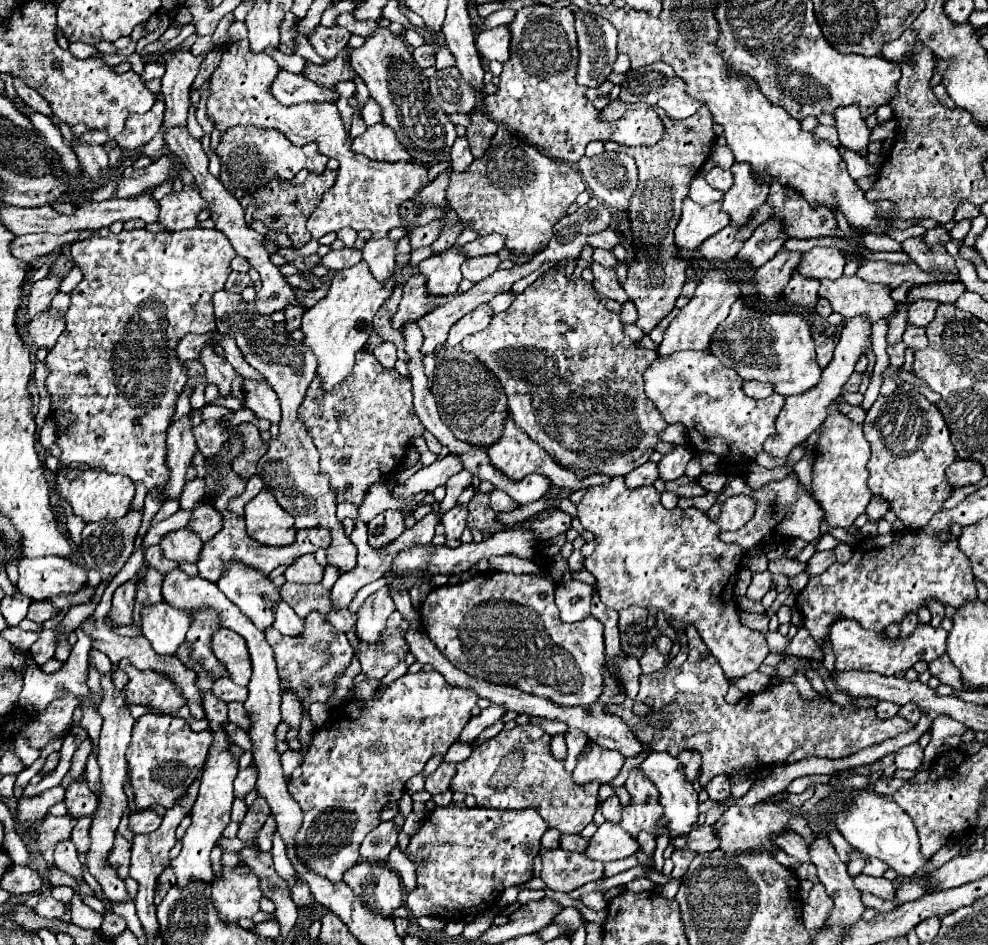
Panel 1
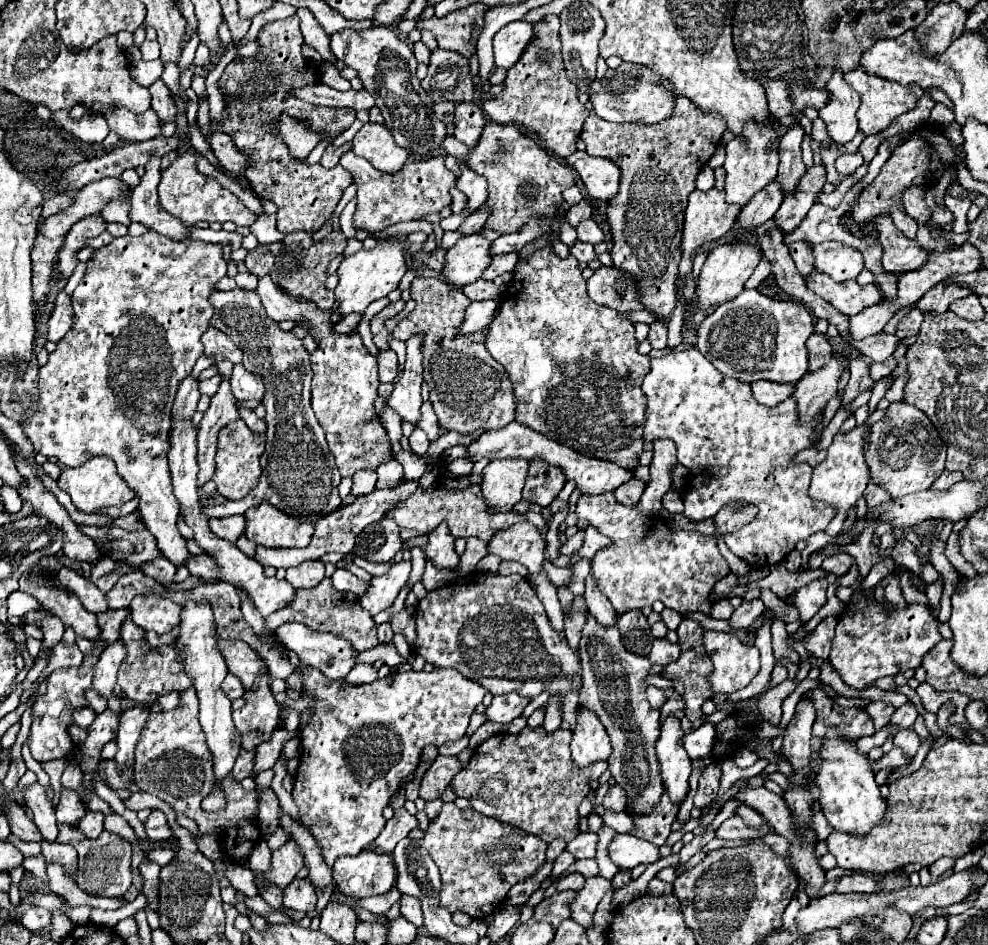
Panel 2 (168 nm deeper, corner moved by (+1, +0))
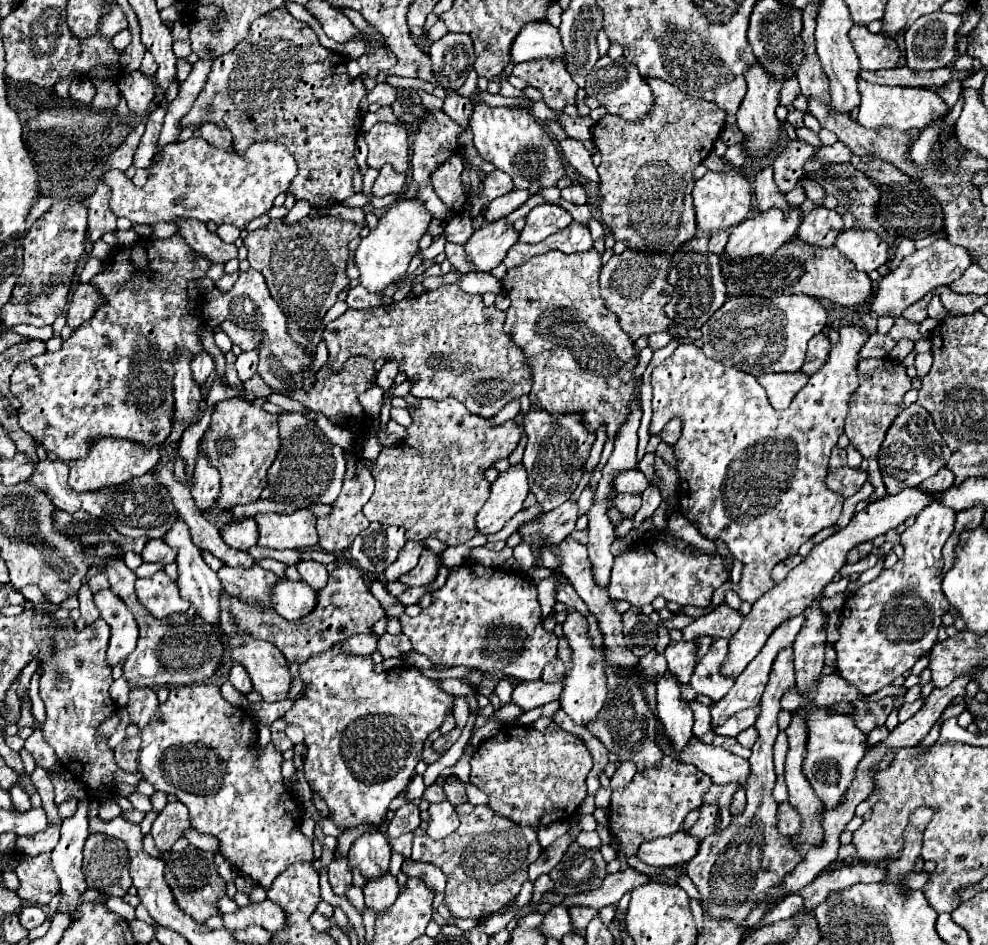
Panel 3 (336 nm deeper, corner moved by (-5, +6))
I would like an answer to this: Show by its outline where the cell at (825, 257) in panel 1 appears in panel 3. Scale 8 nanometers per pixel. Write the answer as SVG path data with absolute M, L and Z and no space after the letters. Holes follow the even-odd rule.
M854 226L840 232L840 238L836 238L834 246L838 246L838 250L862 272L872 272L888 262L890 244L868 228Z

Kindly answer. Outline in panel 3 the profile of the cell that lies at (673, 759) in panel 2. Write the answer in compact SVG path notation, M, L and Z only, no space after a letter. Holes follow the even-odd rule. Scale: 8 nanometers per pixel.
M658 678L656 682L658 718L664 724L670 742L676 750L682 750L692 734L694 716L688 702L680 696L680 684L676 678Z

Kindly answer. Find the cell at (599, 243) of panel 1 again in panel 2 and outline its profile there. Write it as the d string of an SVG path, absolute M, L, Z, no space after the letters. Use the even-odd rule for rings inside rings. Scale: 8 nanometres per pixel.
M588 220L588 222L580 224L580 226L576 228L576 232L578 232L578 240L590 242L590 244L600 244L600 242L604 242L604 232L602 232L602 228L600 228L594 220Z

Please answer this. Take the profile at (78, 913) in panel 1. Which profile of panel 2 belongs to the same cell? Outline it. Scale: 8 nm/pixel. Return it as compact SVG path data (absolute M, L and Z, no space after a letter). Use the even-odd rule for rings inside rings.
M8 802L4 806L4 810L8 812L8 818L10 818L8 822L10 822L10 830L12 830L14 836L18 836L24 842L38 842L38 844L44 840L38 826L34 824L34 820L30 820L26 816L26 812L24 812L24 808L20 804Z

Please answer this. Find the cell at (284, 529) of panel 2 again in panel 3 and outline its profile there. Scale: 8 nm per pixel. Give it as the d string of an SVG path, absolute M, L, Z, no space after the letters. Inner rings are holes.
M296 510L294 514L258 514L258 546L276 550L304 550L318 544L316 516L310 510Z

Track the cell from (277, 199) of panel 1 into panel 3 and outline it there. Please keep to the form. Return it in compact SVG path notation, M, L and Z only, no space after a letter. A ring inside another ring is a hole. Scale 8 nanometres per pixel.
M276 8L252 22L250 34L234 50L216 58L206 86L180 124L182 128L200 128L204 122L214 122L230 128L236 152L246 150L252 142L276 138L276 142L288 146L298 162L298 176L292 180L290 192L296 200L308 200L312 208L328 210L354 194L352 174L358 170L354 146L362 128L362 114L358 106L364 94L366 90L362 80L348 76L346 58L342 54L324 48L318 42L316 32L306 22L290 16L286 8Z

